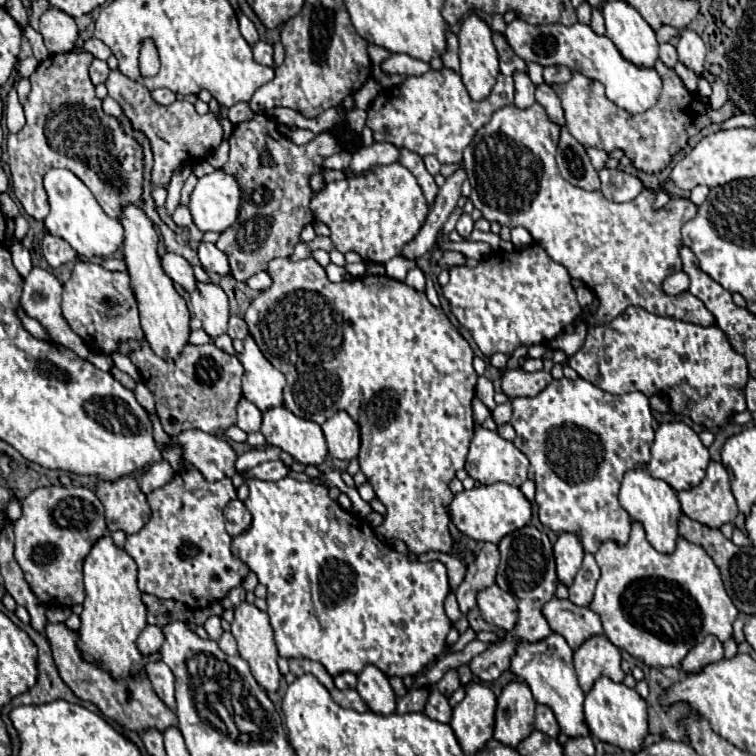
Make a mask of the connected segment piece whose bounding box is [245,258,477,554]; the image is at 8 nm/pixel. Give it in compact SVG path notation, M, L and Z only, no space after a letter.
M275 258L269 262L269 276L273 278L273 286L263 290L259 298L255 298L245 314L245 322L249 326L251 336L255 338L259 350L263 356L287 376L287 386L285 386L285 406L299 418L323 424L327 418L331 418L337 410L345 410L361 430L361 452L357 456L361 472L367 476L367 482L373 486L377 498L387 506L387 516L381 526L375 528L375 534L383 540L389 542L391 538L403 540L407 548L415 554L423 554L429 550L439 550L439 552L449 552L451 550L451 534L449 534L449 514L445 514L445 506L449 504L449 498L453 498L449 490L449 482L455 478L455 472L465 466L469 442L473 438L475 423L471 418L471 400L475 396L475 384L477 384L477 374L473 370L473 350L467 344L467 340L457 332L457 328L447 320L445 312L441 308L435 308L423 292L417 292L409 288L403 282L397 282L389 276L361 276L351 282L339 282L333 284L327 280L325 270L313 260L305 258L299 262L291 262L287 258Z

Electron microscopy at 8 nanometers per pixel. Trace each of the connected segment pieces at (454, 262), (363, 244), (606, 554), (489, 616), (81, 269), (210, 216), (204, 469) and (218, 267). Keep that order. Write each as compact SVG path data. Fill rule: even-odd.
M445 252L437 264L443 266L443 268L459 266L459 264L465 264L465 256L461 252Z
M393 164L393 166L377 166L369 172L357 176L357 178L345 178L341 182L327 184L317 198L311 202L311 210L315 212L317 222L325 222L331 228L331 240L339 252L357 252L365 262L379 262L385 264L391 258L395 258L401 248L411 242L421 226L425 224L425 218L429 214L429 204L425 202L421 188L417 186L417 180L405 166Z
M635 522L629 544L617 546L615 542L605 542L597 550L595 560L601 568L601 578L589 608L601 616L605 636L617 648L627 650L633 658L643 660L647 666L679 666L687 652L707 636L717 636L721 642L727 642L733 636L733 622L739 612L723 588L715 562L705 554L705 550L701 550L701 546L693 546L691 542L685 542L685 538L679 538L673 554L661 554L645 540L641 524Z
M489 586L487 592L477 594L481 616L501 630L513 630L517 624L517 602L499 586Z
M77 260L71 280L63 284L63 314L71 330L83 338L83 342L95 350L109 354L117 350L121 340L139 340L139 310L125 272L109 272L101 264Z
M223 170L199 178L189 204L195 226L201 232L227 230L237 220L239 194L237 180Z
M187 430L185 434L179 434L173 440L183 446L183 458L193 464L209 482L231 478L233 474L237 474L237 454L227 444L227 440L213 434L205 434L201 430Z
M201 242L201 244L199 244L199 260L201 260L203 268L205 268L209 274L219 274L219 276L229 274L227 256L225 256L221 250L217 250L215 244Z

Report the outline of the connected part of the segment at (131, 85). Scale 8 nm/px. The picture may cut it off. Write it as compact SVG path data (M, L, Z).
M113 70L105 82L109 96L119 102L123 108L123 114L129 118L131 126L139 132L143 132L149 138L151 152L153 152L153 170L151 170L151 184L167 188L169 180L179 166L195 166L197 162L205 160L223 140L223 128L219 124L219 118L209 112L205 116L199 116L191 102L177 100L169 106L161 106L153 102L149 90L129 78L125 78L119 70Z

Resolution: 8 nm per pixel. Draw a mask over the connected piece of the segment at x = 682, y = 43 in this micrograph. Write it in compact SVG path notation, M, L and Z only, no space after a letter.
M689 28L681 30L681 38L677 44L679 62L685 64L689 70L693 70L697 76L703 74L703 62L705 62L705 44L703 40Z

